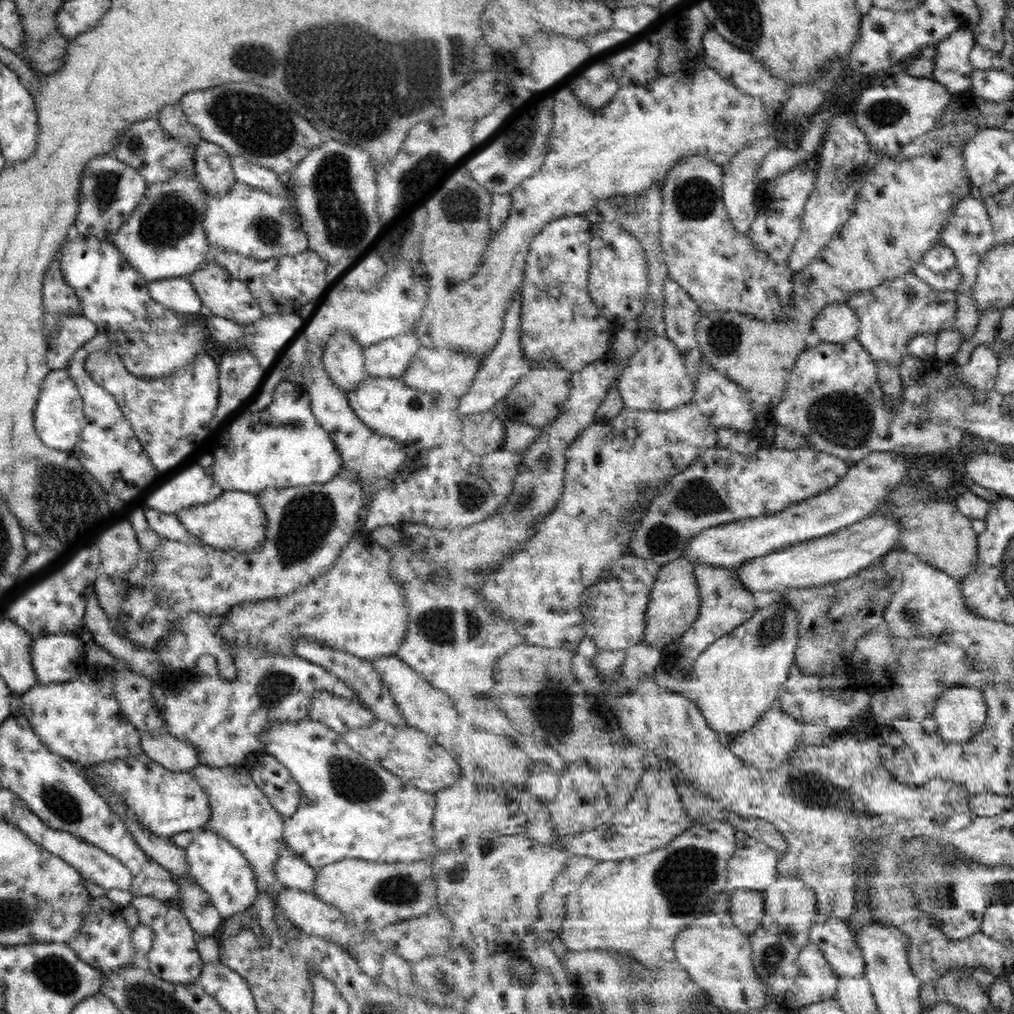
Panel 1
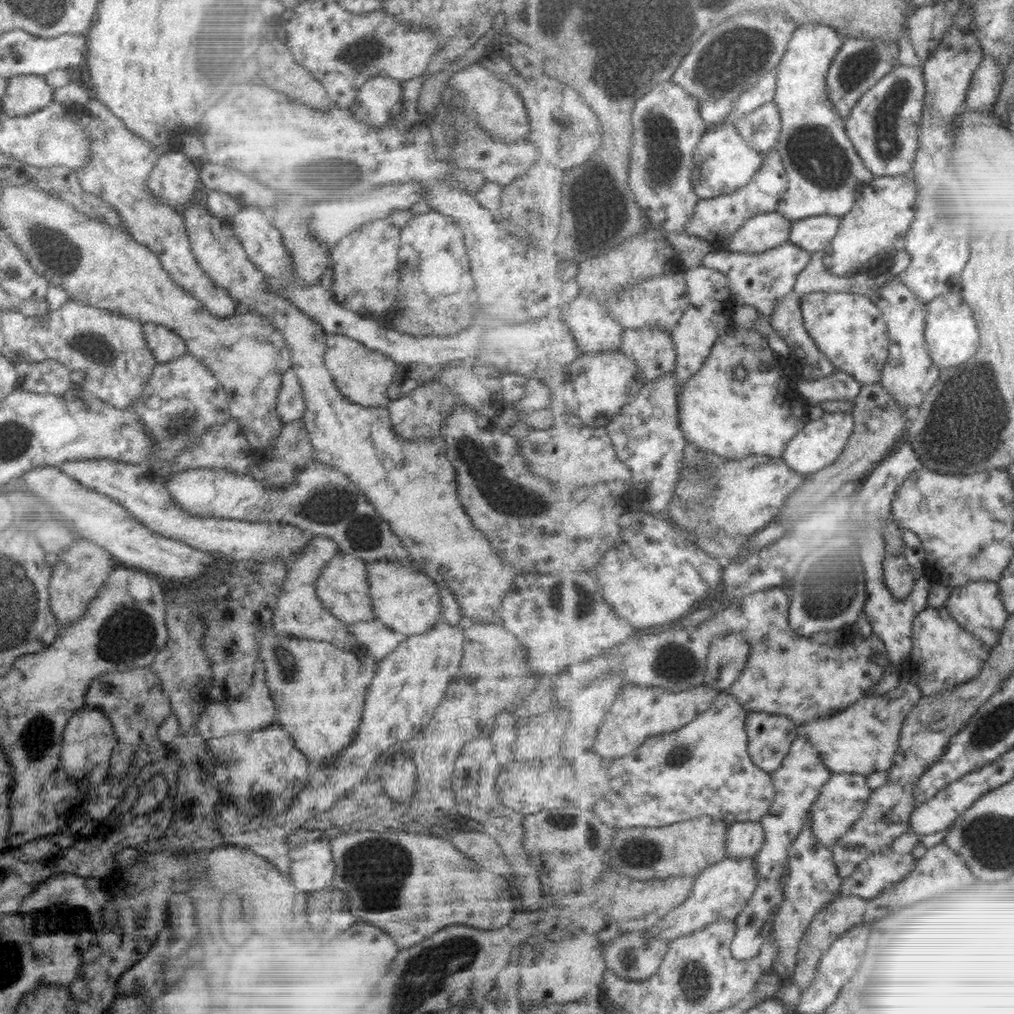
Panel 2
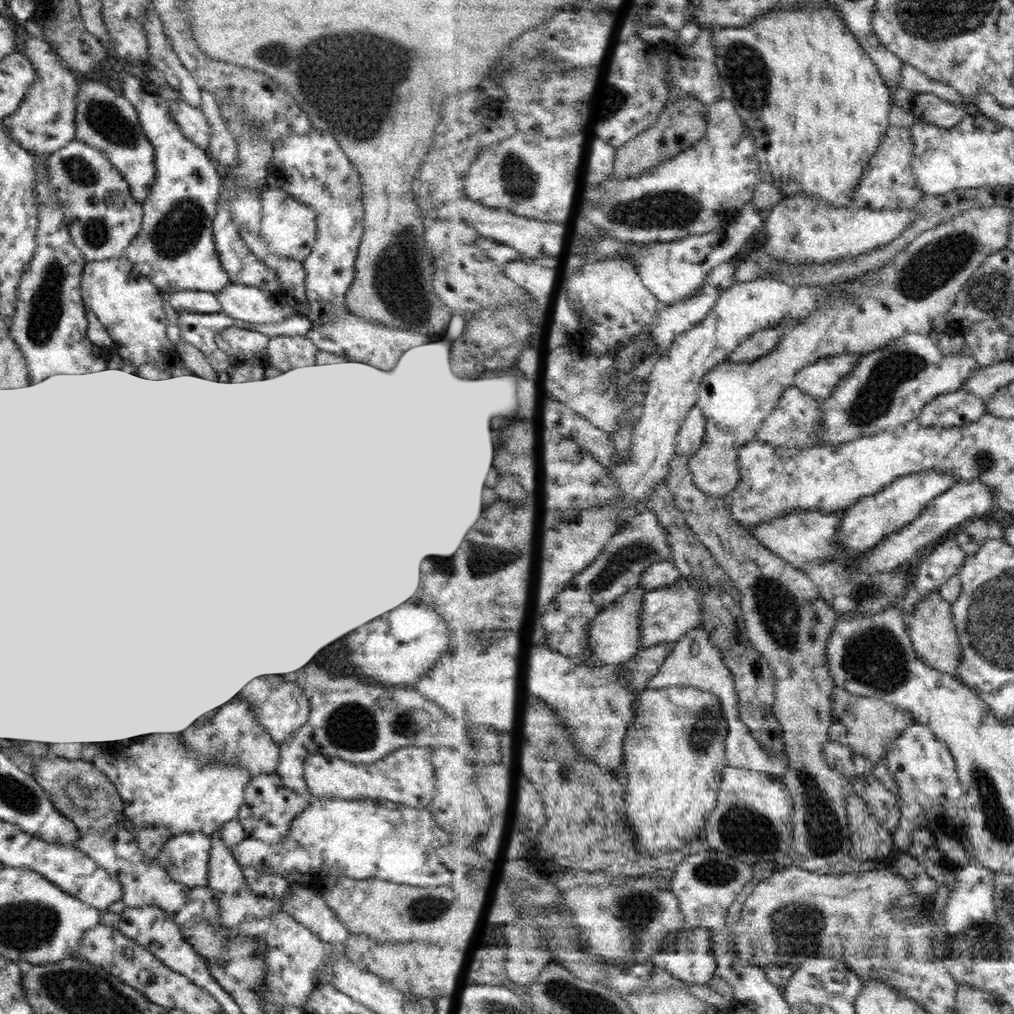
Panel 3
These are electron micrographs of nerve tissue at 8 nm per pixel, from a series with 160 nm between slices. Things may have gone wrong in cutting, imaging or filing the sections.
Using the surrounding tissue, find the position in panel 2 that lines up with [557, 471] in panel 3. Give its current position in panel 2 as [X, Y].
[424, 426]

